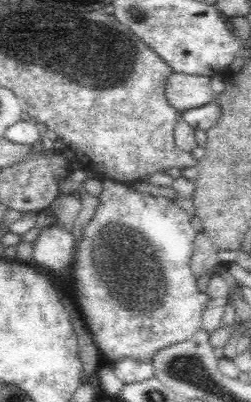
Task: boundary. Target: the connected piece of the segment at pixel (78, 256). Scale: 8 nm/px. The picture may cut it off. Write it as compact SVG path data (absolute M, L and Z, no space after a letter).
M103 177L102 187L103 192L98 197L99 203L95 215L93 215L93 219L87 223L87 227L83 229L81 239L76 241L76 248L74 249L72 257L72 266L70 267L71 293L78 309L84 317L86 326L91 332L93 341L99 350L101 362L113 364L121 359L134 359L135 361L149 362L160 349L181 343L201 329L201 313L206 308L208 294L207 292L199 292L196 283L197 278L190 268L195 235L197 235L198 232L195 231L193 225L191 225L192 219L176 205L174 200L133 192L125 189L123 185L113 184L109 182L107 178Z

